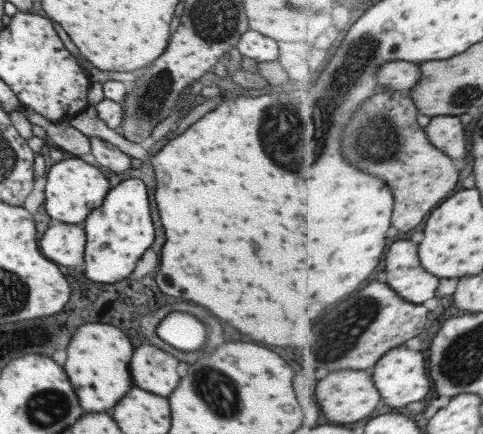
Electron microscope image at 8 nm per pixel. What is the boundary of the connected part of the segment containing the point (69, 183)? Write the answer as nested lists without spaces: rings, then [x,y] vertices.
[[[67,158],[56,161],[47,171],[43,207],[51,219],[61,223],[81,223],[89,211],[99,207],[109,191],[107,177],[103,176],[96,165],[82,158]]]

